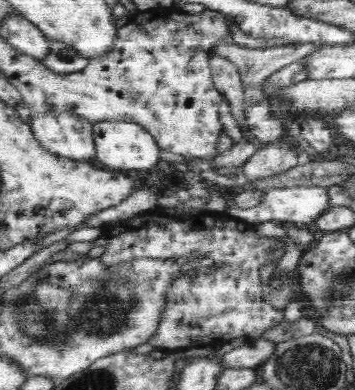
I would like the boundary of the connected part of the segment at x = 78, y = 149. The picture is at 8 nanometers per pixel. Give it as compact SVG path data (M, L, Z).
M35 113L29 124L41 148L56 156L78 162L97 158L92 123L68 113Z

